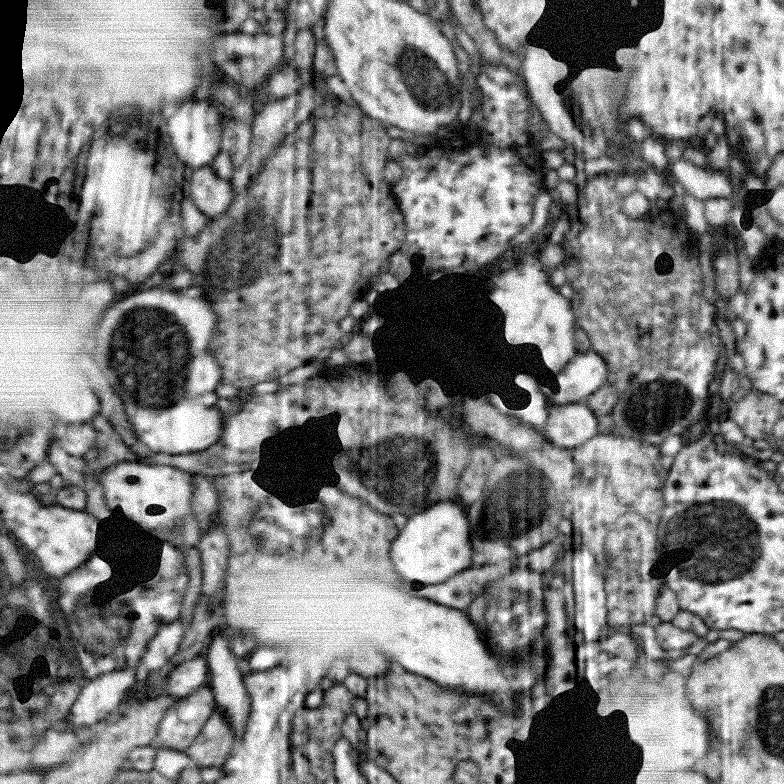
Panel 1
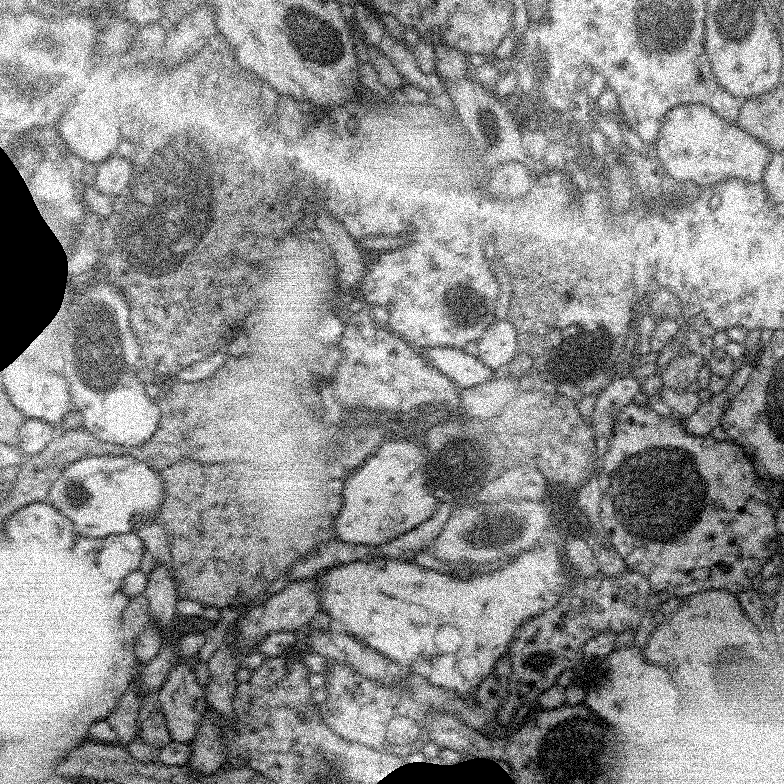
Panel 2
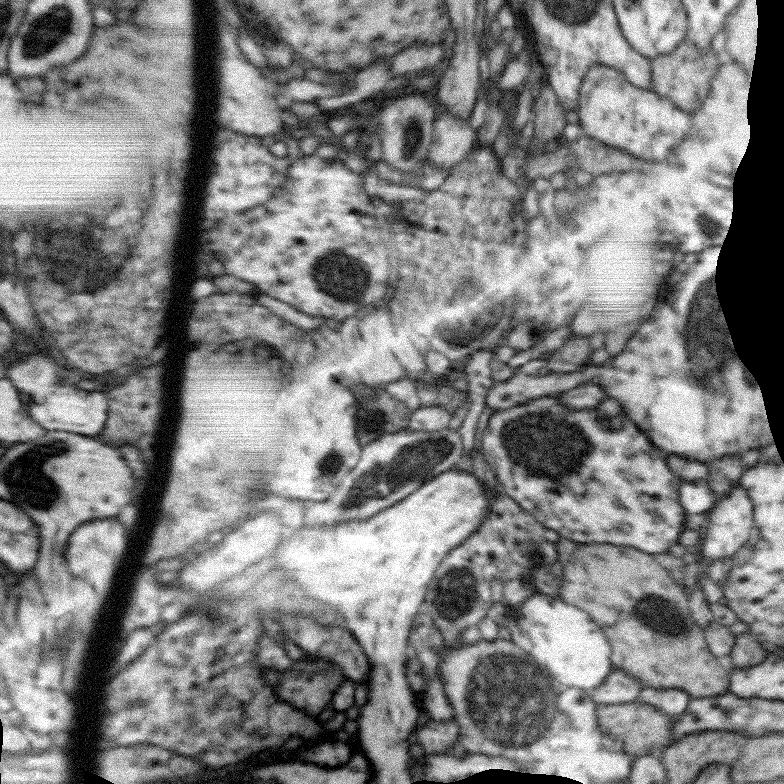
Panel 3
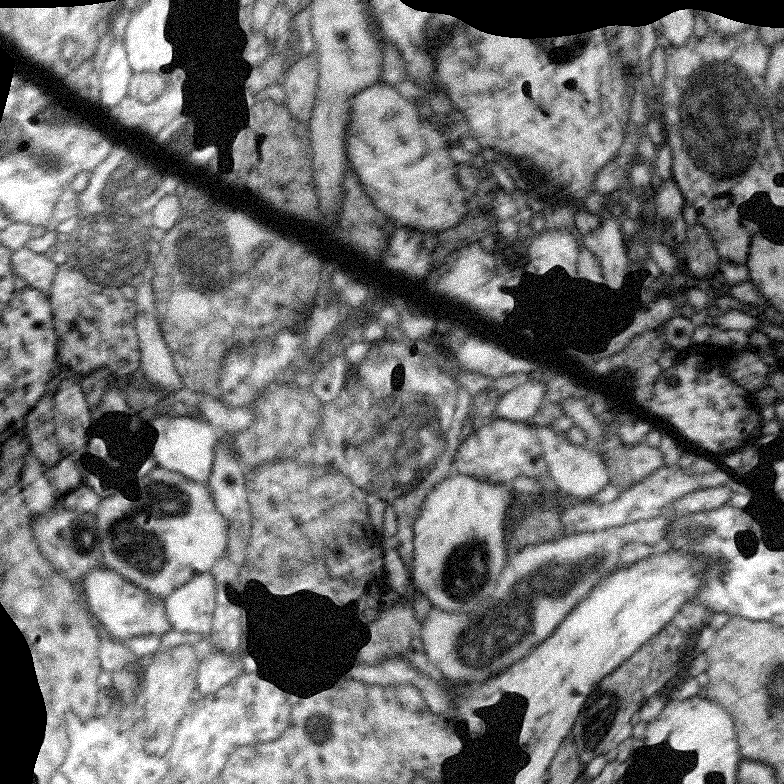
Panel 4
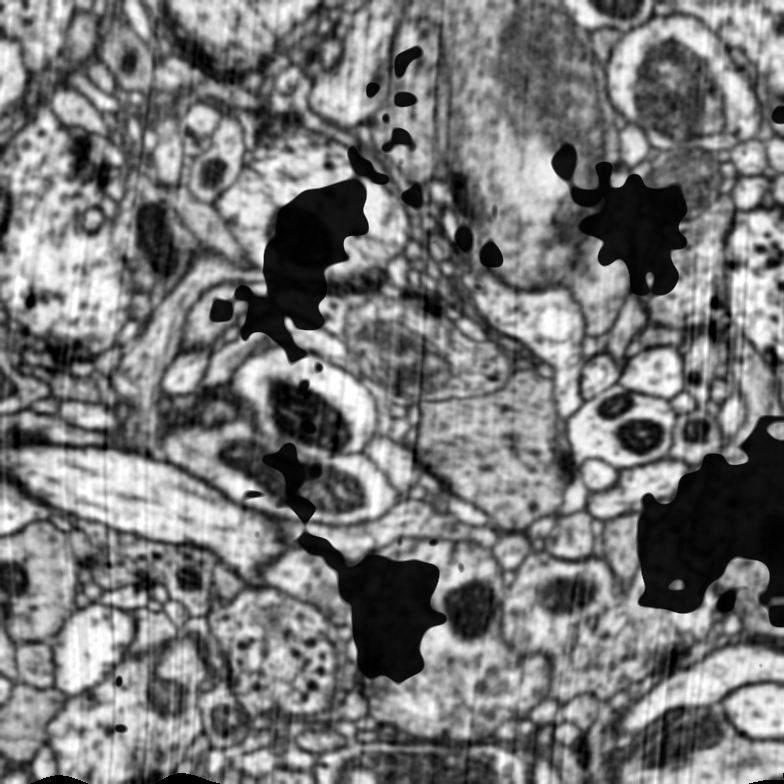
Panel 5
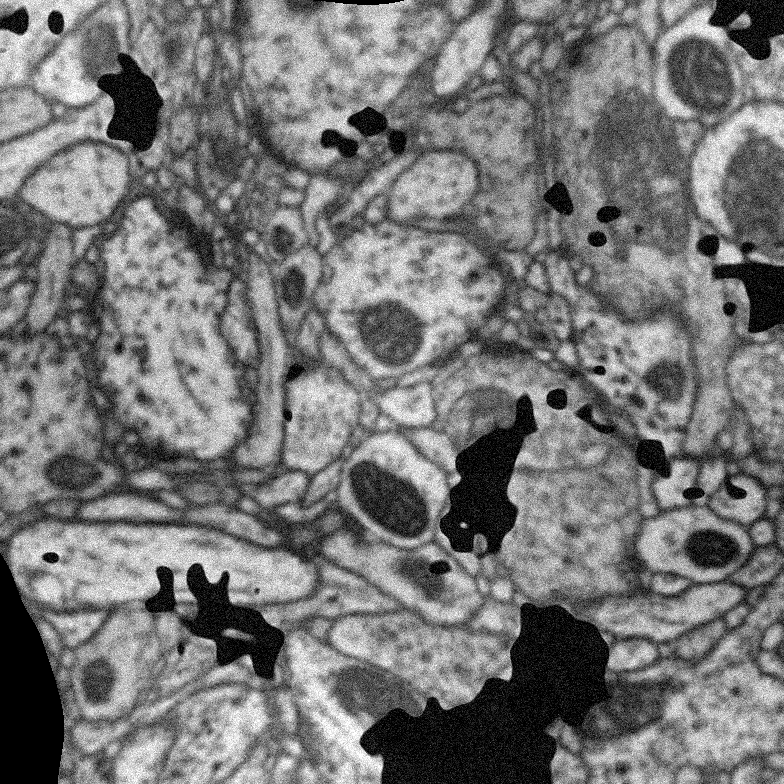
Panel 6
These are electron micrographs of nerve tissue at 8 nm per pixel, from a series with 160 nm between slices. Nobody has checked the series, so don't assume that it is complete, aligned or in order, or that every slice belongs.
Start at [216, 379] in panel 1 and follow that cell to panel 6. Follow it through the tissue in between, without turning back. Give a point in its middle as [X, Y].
[673, 484]

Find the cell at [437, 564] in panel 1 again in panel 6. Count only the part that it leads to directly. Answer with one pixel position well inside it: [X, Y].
[386, 486]

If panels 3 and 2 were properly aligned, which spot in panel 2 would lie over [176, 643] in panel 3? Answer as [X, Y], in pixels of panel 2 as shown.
[263, 674]

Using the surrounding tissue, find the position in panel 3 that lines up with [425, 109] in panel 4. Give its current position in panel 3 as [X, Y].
[238, 37]

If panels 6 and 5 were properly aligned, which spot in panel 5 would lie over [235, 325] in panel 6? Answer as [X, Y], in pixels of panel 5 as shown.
[130, 232]

